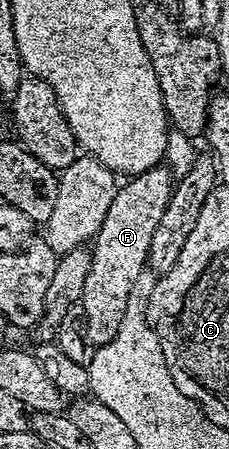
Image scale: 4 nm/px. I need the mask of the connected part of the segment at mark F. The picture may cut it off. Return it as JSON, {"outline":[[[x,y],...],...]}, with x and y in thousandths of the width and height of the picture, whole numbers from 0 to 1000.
{"outline":[[[686,370],[659,383],[598,390],[559,412],[511,416],[498,450],[480,450],[480,470],[445,492],[445,512],[428,512],[410,546],[397,550],[402,590],[393,610],[367,630],[367,666],[358,688],[358,728],[371,751],[402,771],[476,766],[507,751],[533,726],[533,708],[550,699],[550,682],[568,655],[585,646],[585,628],[603,628],[616,606],[633,604],[655,566],[655,548],[672,530],[672,512],[690,512],[690,494],[707,494],[707,477],[725,477],[725,459],[751,439],[760,392],[729,372]]]}

